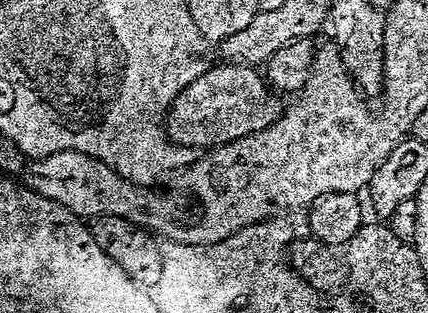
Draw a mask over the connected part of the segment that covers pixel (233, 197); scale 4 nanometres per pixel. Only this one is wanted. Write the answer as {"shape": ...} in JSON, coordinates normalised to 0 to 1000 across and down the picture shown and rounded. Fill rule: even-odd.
{"shape":[[[741,160],[736,166],[727,201],[727,227],[720,236],[720,256],[715,259],[710,281],[689,307],[689,316],[692,332],[687,332],[685,342],[675,339],[664,364],[657,367],[654,380],[640,387],[640,399],[631,399],[621,412],[612,412],[591,431],[565,438],[556,450],[537,450],[535,457],[521,457],[514,470],[493,473],[484,489],[470,492],[477,495],[470,508],[465,498],[456,514],[442,521],[435,540],[409,550],[390,581],[374,591],[386,591],[386,597],[367,594],[362,604],[329,604],[301,585],[299,575],[280,569],[259,534],[250,534],[243,521],[229,518],[227,508],[210,502],[201,489],[182,489],[180,482],[138,482],[124,495],[107,498],[103,508],[86,508],[68,518],[61,543],[54,550],[51,572],[63,594],[72,597],[77,610],[86,610],[98,629],[107,629],[117,642],[126,642],[136,655],[164,668],[171,681],[189,693],[273,687],[287,700],[301,700],[301,706],[315,712],[320,725],[343,728],[348,741],[362,744],[376,767],[397,776],[423,776],[425,783],[491,783],[493,776],[507,776],[509,770],[544,751],[547,741],[556,732],[565,732],[577,712],[596,712],[610,693],[633,690],[638,677],[643,677],[636,674],[643,661],[701,661],[701,668],[710,668],[717,665],[722,649],[734,642],[734,629],[752,629],[752,617],[848,613],[853,601],[857,601],[864,565],[871,562],[874,540],[888,527],[902,502],[911,502],[911,476],[921,476],[921,463],[935,454],[939,441],[939,422],[925,409],[925,393],[916,383],[911,358],[897,355],[890,367],[876,367],[876,361],[848,329],[853,319],[846,313],[843,294],[836,288],[832,268],[822,262],[813,230],[797,217],[794,179],[785,173],[783,160]]]}

